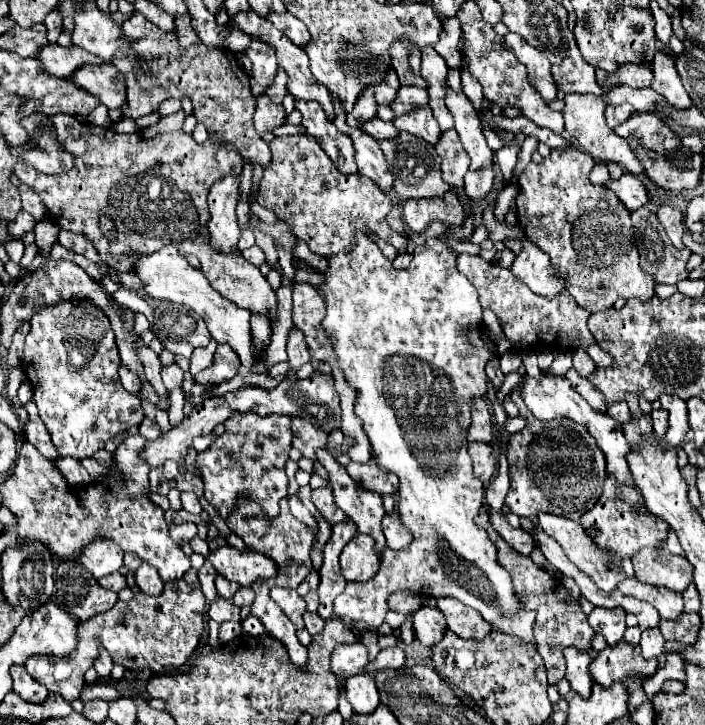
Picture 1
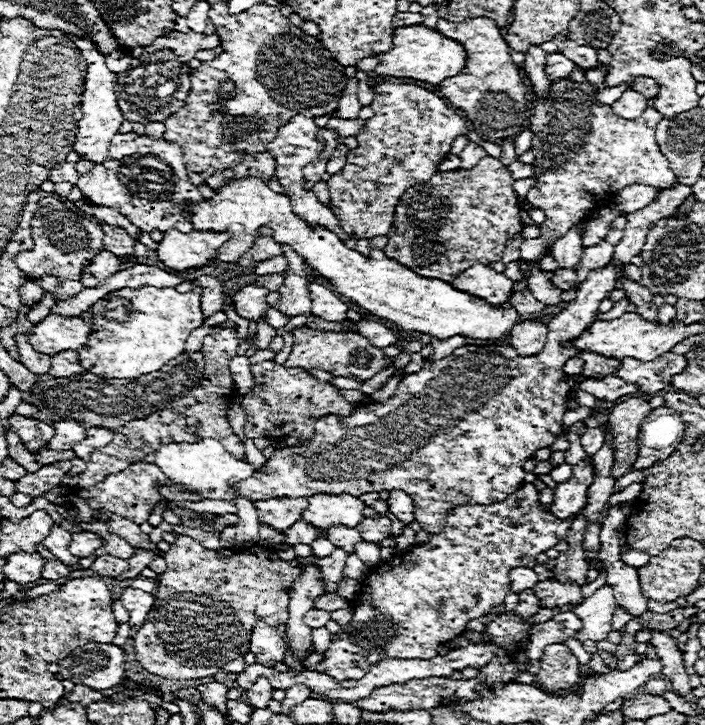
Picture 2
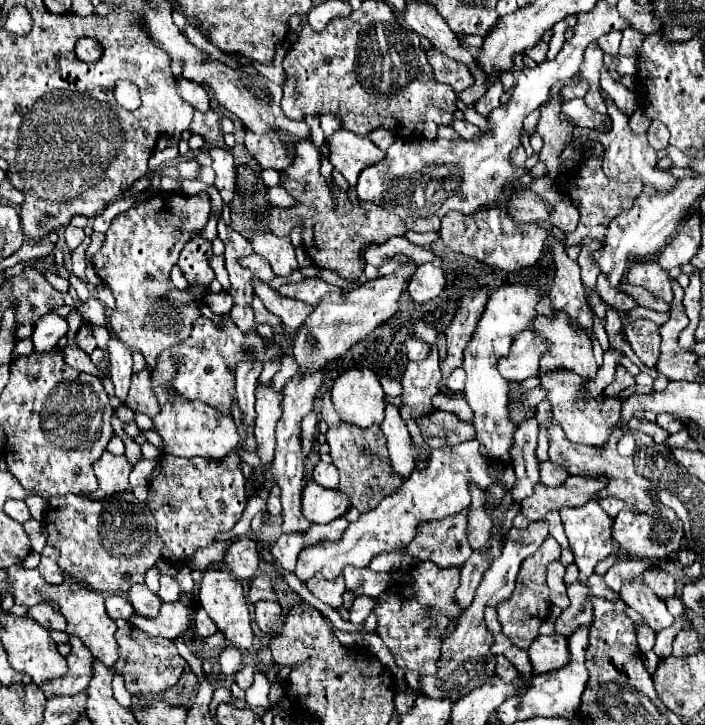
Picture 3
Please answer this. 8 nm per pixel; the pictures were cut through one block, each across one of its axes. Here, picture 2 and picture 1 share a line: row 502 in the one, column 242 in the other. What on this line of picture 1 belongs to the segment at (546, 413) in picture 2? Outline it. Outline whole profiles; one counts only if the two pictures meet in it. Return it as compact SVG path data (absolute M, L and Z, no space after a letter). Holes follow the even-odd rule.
M248 412L240 416L230 416L224 426L226 432L196 458L202 470L206 500L218 508L222 518L226 518L238 498L242 494L248 494L254 502L262 506L268 518L276 518L280 512L278 502L288 494L284 464L288 460L288 450L292 448L290 418L282 414L258 416L254 412Z

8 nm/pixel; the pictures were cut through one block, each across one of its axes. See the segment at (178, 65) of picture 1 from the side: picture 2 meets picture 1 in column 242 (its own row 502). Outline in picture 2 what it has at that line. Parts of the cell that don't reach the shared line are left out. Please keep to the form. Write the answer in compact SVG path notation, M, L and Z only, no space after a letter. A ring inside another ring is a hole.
M140 462L140 464L132 464L132 468L126 468L124 472L118 472L118 474L104 478L100 484L92 486L92 488L86 488L86 490L72 488L72 490L68 490L66 498L82 522L96 522L94 512L110 510L126 520L142 524L152 514L152 508L164 500L164 496L158 490L160 484L172 484L172 482L160 472L160 468L156 468L156 464Z

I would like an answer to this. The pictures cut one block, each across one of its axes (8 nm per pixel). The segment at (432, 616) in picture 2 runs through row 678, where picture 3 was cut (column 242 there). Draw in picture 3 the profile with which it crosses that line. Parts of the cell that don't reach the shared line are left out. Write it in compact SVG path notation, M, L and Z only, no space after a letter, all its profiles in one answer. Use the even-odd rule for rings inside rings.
M200 316L198 320L194 320L194 328L190 336L182 340L182 344L174 344L174 348L170 350L174 350L172 352L174 362L178 364L178 374L172 380L174 388L190 400L202 400L218 408L226 416L230 416L230 404L232 404L232 394L234 394L232 370L236 368L238 360L248 358L246 350L252 350L254 358L260 358L260 360L270 360L282 354L278 344L264 346L264 340L256 332L250 332L244 336L232 320L224 318L220 324L214 324L206 316Z

